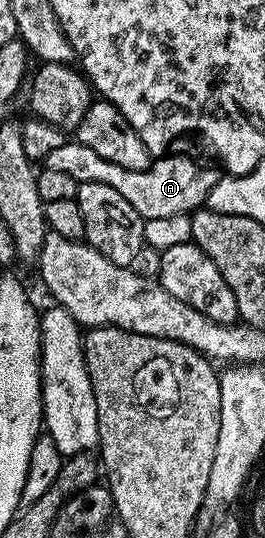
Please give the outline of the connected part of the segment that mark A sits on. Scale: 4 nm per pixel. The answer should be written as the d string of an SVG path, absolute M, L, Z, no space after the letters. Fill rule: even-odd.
M65 140L61 148L49 152L45 159L46 168L53 168L57 172L65 172L73 176L73 180L80 182L100 182L109 184L109 188L117 188L143 219L157 216L177 216L178 214L191 214L206 203L213 184L221 174L218 169L211 166L202 166L191 158L171 158L172 156L159 156L151 163L148 170L130 170L121 168L118 164L109 164L109 160L101 160L97 152L85 148L78 140Z

